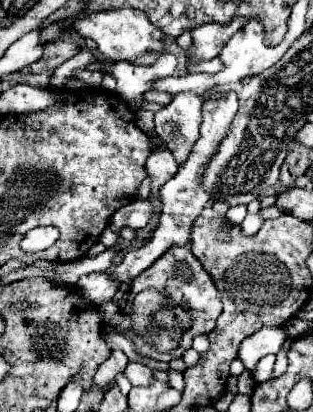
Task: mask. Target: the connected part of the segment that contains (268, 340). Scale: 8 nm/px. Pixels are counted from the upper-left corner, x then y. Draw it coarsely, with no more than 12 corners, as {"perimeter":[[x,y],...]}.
{"perimeter":[[284,331],[250,335],[240,345],[240,361],[248,371],[278,353]]}

